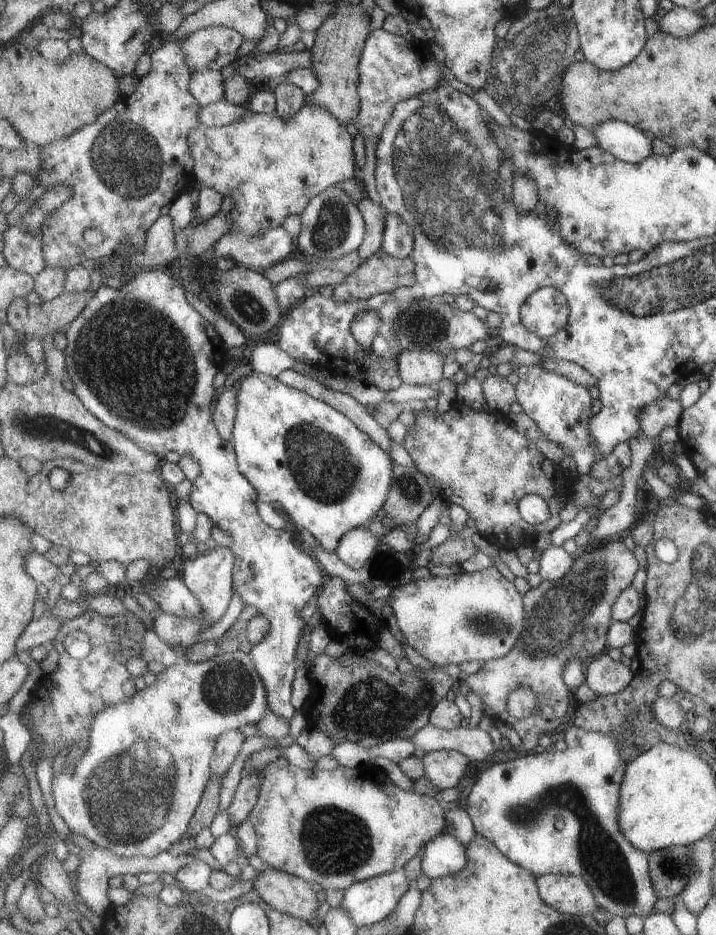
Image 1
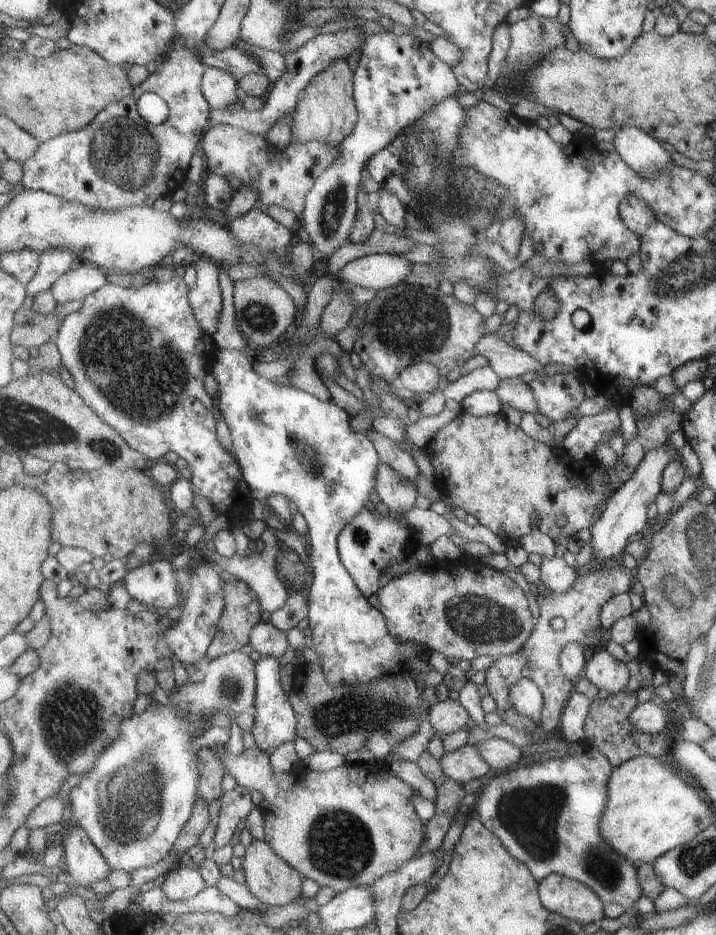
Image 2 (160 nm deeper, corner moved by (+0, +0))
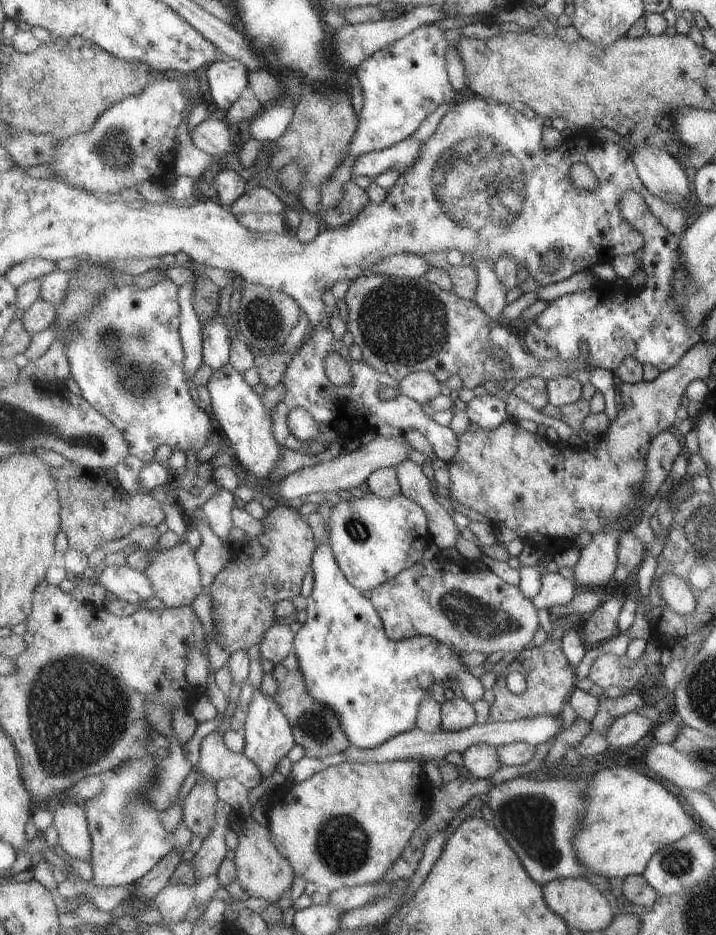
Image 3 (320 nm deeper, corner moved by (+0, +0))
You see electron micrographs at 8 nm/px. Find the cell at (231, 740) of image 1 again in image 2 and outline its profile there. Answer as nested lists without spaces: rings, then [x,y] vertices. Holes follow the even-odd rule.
[[[214,746],[203,747],[199,750],[198,756],[200,758],[198,800],[203,799],[207,804],[211,804],[224,795],[223,779],[228,772],[216,755]]]

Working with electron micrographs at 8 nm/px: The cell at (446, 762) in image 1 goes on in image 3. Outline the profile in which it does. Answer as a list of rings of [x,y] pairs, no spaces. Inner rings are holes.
[[[489,743],[470,746],[462,755],[463,765],[477,779],[489,779],[503,766],[498,748]]]

